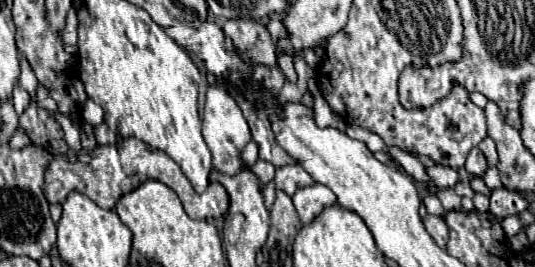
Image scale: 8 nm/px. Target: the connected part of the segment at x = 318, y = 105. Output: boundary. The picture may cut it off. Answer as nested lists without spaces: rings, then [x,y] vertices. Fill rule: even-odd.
[[[315,93],[315,105],[313,105],[313,111],[315,111],[315,123],[319,127],[337,127],[341,131],[345,131],[345,121],[327,105],[327,101],[323,99],[321,93]]]

